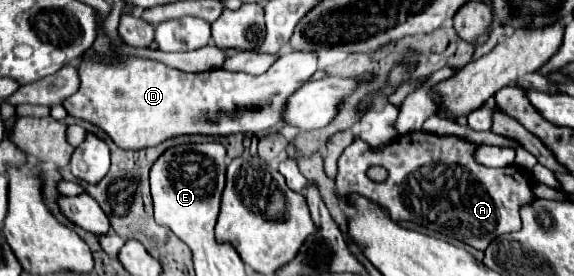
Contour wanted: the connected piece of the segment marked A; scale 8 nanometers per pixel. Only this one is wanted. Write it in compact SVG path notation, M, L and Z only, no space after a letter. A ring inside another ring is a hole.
M409 132L375 150L357 136L339 160L337 198L345 202L349 194L365 196L385 208L393 222L415 222L431 232L447 234L477 250L485 250L497 236L521 230L521 208L533 204L537 196L527 170L515 164L505 168L481 166L475 160L477 148L479 144L461 136ZM371 166L383 166L389 172L387 180L369 180L367 170Z

